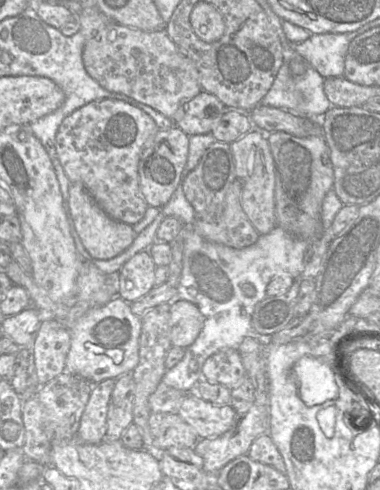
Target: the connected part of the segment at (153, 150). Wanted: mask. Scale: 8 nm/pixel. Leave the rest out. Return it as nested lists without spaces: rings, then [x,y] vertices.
[[[178,126],[159,129],[146,143],[138,164],[141,194],[150,207],[161,208],[176,190],[185,167],[189,148],[189,136]]]

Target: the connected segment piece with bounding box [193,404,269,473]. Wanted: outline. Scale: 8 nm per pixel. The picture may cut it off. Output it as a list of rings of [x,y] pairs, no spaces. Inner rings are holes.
[[[254,404],[231,430],[218,437],[200,439],[193,449],[202,458],[206,472],[218,473],[230,461],[246,455],[253,441],[268,433],[268,428],[269,406]]]

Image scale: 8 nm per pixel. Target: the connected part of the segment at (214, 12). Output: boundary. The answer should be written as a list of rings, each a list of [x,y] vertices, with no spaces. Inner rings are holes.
[[[198,2],[191,14],[190,23],[196,36],[206,43],[218,41],[225,32],[225,22],[218,9],[207,2]]]

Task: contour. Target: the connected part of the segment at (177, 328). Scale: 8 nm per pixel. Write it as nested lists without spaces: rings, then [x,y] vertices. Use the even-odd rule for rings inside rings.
[[[177,297],[170,303],[169,339],[172,346],[186,349],[192,345],[204,326],[199,308]]]

